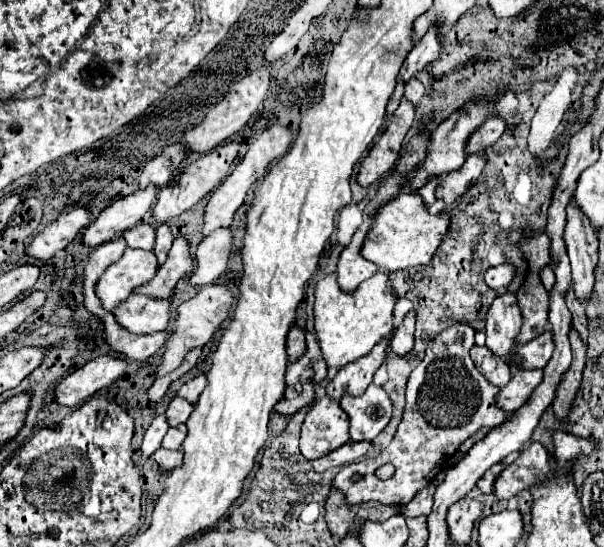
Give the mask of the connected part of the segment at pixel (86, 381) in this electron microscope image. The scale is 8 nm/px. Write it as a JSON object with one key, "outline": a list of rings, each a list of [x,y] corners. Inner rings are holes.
{"outline":[[[99,356],[85,366],[73,370],[55,388],[55,400],[63,406],[79,406],[101,388],[111,386],[127,374],[127,362],[115,356]]]}

